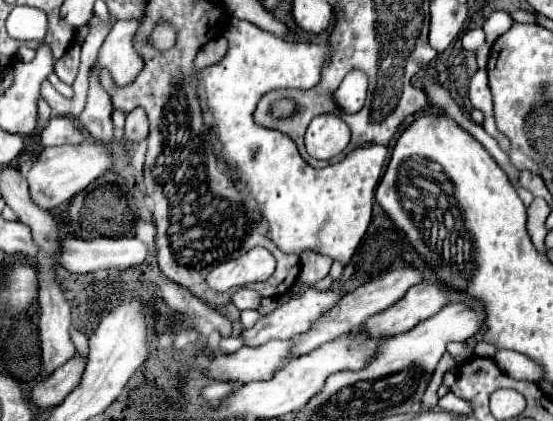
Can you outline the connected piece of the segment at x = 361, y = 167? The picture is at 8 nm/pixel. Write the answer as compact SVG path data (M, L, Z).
M232 17L226 21L226 29L222 35L228 41L226 55L222 57L222 61L202 69L198 75L200 87L206 93L206 105L214 117L214 131L218 133L218 141L220 141L220 159L226 165L234 167L238 179L250 189L252 197L260 207L262 217L268 221L270 239L276 243L280 251L296 253L296 255L302 255L304 251L314 251L346 265L352 259L356 247L360 245L370 225L372 209L374 209L374 193L382 177L382 167L388 156L388 148L382 145L359 147L348 153L344 161L330 165L330 169L310 167L300 157L298 148L290 137L282 135L280 131L270 131L254 125L252 113L256 109L258 99L268 89L276 89L276 87L310 89L318 85L322 79L324 63L332 55L332 47L316 45L316 43L284 41L278 35L252 25L250 21L232 19Z

